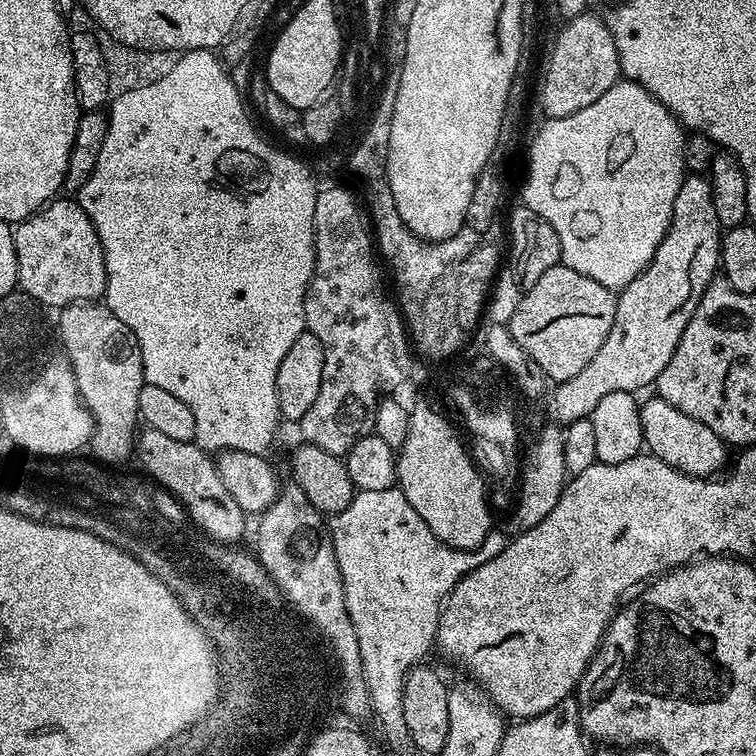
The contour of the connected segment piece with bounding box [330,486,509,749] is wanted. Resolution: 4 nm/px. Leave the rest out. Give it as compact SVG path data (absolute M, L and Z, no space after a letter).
M398 486L386 490L357 491L352 504L331 517L332 545L338 558L338 570L342 574L346 610L350 614L350 622L354 622L354 634L358 634L364 681L372 703L371 715L380 719L389 742L396 748L407 749L410 744L406 718L402 718L402 690L408 673L423 661L420 659L428 651L433 651L440 612L456 583L470 574L470 570L482 566L482 562L498 558L498 554L502 554L507 546L509 537L496 531L489 530L479 548L470 552L446 546L432 533L430 526L418 518L418 510L406 502L406 494L402 494Z

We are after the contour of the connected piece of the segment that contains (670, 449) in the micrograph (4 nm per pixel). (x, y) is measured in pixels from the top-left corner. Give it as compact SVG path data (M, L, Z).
M653 395L652 400L643 401L640 404L640 425L644 435L644 448L653 456L657 456L662 462L674 466L687 476L715 477L721 471L720 468L729 463L729 445L724 443L710 426L702 426L698 418L690 418L690 414L682 414L682 410L674 410L670 402L662 397Z

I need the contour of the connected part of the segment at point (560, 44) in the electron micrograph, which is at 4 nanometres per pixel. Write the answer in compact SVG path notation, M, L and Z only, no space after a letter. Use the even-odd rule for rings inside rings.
M583 14L569 19L550 52L540 90L540 102L545 112L543 115L547 119L569 117L583 107L590 106L602 98L620 78L620 59L608 25L601 17L599 20L590 15Z

